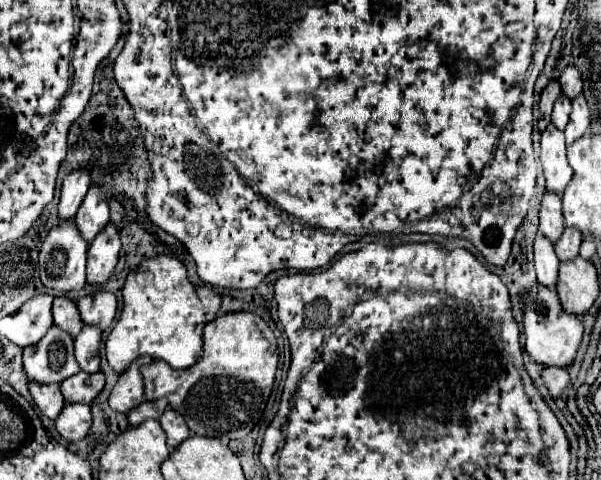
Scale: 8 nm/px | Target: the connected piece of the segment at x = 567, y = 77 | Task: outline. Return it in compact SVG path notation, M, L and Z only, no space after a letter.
M568 65L562 75L560 75L560 85L562 85L562 93L568 95L570 99L578 97L582 93L582 75L574 65Z

